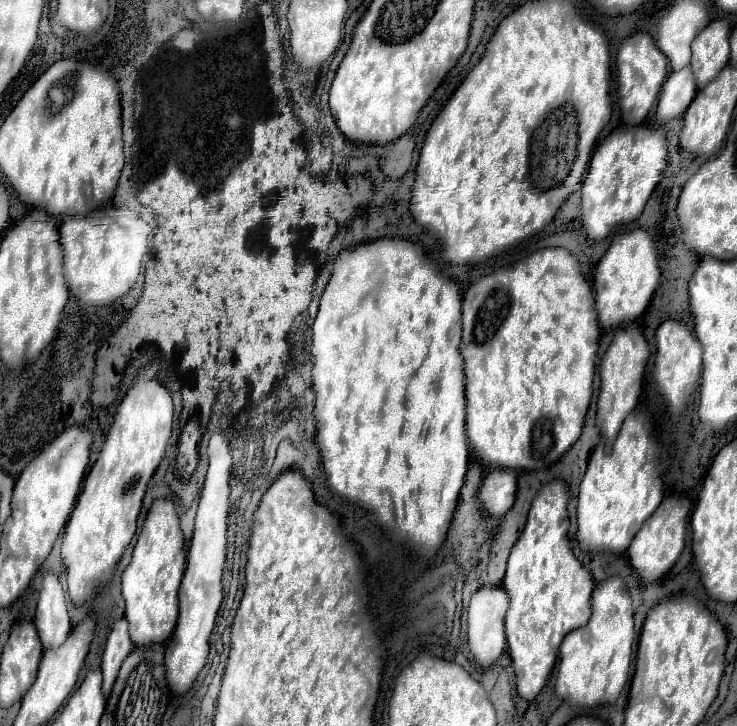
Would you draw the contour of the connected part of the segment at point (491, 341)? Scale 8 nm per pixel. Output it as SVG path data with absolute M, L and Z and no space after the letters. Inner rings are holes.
M539 249L513 267L481 277L463 295L463 337L469 447L489 465L501 469L545 469L581 435L593 393L599 323L593 291L581 275L579 261L567 249Z

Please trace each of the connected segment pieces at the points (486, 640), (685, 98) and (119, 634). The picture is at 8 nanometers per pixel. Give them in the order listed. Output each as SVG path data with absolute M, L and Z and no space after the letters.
M481 587L471 595L467 607L467 637L469 649L475 655L475 661L483 667L489 667L505 651L505 613L509 609L509 595L503 587Z
M689 67L673 71L667 81L661 87L659 93L659 103L657 103L657 119L659 121L669 121L677 115L683 115L689 103L693 101L697 93L695 87L695 77Z
M117 619L109 631L105 651L103 651L103 661L101 661L101 671L103 671L103 693L109 695L111 687L115 683L117 671L123 663L123 659L133 651L133 641L127 631L127 621Z

